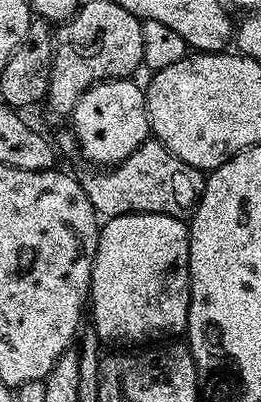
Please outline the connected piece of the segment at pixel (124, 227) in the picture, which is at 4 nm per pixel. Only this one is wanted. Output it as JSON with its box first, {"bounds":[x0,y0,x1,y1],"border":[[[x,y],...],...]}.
{"bounds":[90,214,192,344],"border":[[[165,214],[114,216],[101,225],[92,266],[90,291],[91,329],[99,336],[101,343],[148,344],[153,340],[168,340],[173,336],[183,335],[187,331],[192,287],[192,277],[188,275],[189,229],[189,223],[184,218]]]}

